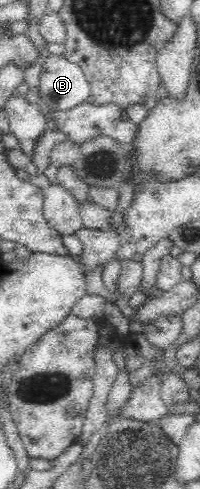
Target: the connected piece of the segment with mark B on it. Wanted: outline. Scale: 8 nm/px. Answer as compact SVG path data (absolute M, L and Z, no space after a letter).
M49 54L40 76L40 100L52 109L71 109L86 101L90 83L84 72L67 58Z

